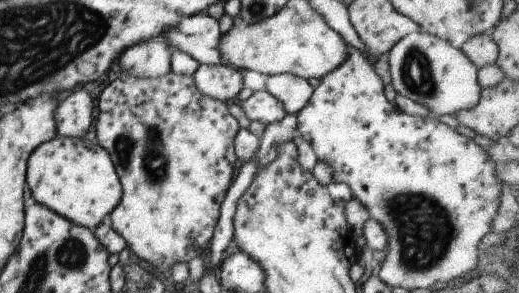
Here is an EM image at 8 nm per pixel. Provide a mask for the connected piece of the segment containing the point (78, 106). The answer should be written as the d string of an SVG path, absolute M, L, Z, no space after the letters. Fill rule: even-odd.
M72 90L56 108L58 136L82 139L92 124L92 102L84 90Z

